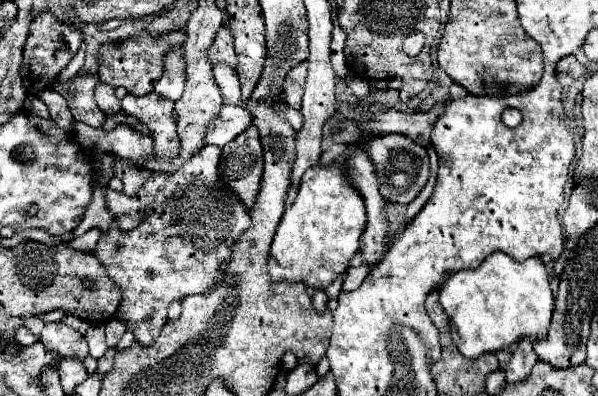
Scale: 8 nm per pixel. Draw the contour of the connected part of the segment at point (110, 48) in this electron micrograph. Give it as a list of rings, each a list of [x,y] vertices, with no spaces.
[[[186,28],[170,30],[164,34],[150,34],[146,30],[140,30],[138,34],[124,38],[124,40],[114,40],[106,42],[98,50],[98,76],[100,82],[106,82],[110,86],[124,86],[130,94],[134,96],[144,96],[154,90],[158,78],[162,76],[162,58],[166,58],[166,50],[170,46],[182,46],[186,40]]]

